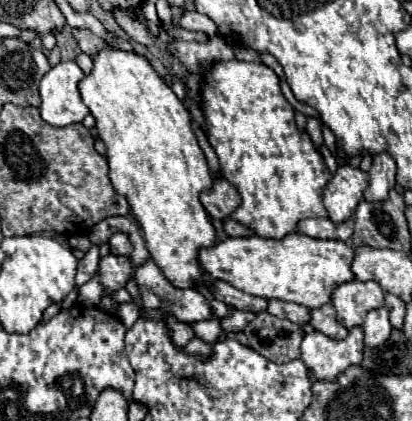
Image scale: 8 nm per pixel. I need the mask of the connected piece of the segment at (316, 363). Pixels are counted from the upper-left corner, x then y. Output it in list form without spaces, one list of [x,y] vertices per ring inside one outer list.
[[[357,325],[345,339],[331,339],[319,331],[311,331],[301,343],[301,361],[313,371],[315,379],[335,381],[351,365],[359,365],[363,357],[363,329]]]

